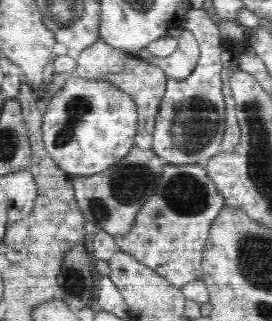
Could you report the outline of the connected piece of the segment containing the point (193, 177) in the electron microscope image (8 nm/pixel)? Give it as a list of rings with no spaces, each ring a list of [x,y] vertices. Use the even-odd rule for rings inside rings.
[[[165,164],[154,193],[139,207],[130,230],[115,237],[116,246],[180,291],[186,283],[203,277],[202,253],[209,239],[210,225],[223,207],[224,196],[204,164]]]

